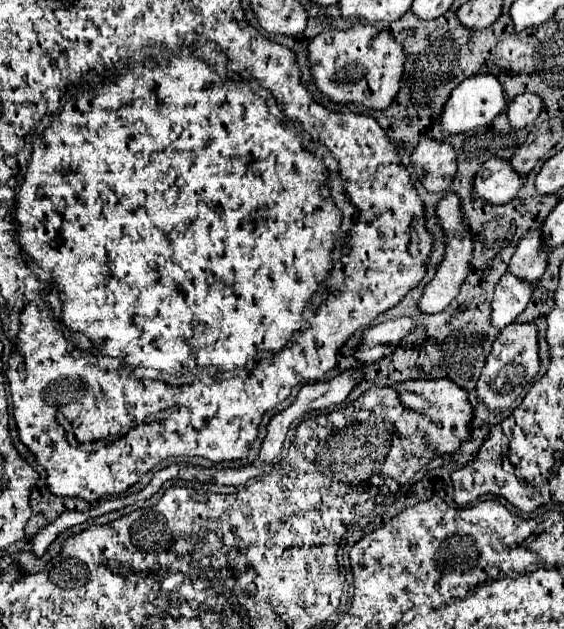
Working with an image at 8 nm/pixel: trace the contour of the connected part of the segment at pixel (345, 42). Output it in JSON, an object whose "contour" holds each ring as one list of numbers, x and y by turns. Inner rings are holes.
{"contour":[[354,24,346,30,328,30,310,42,308,54,314,84,336,104,386,110,400,90,406,52,388,30,380,30,372,24]]}

